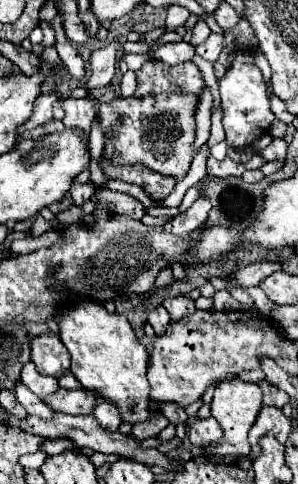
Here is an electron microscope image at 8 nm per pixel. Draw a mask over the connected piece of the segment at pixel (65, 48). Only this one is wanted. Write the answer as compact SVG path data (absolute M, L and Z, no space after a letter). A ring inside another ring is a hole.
M53 18L51 24L53 24L55 32L57 32L57 44L55 44L55 48L57 48L57 52L59 52L61 60L63 60L63 64L67 66L71 78L81 80L81 78L85 76L85 62L83 62L83 58L81 58L79 52L71 46L71 42L65 38L65 32L61 32L61 20L59 20L59 18Z

